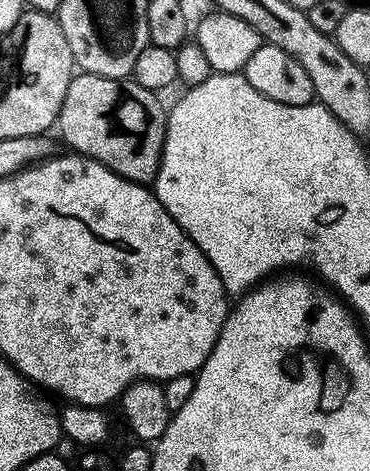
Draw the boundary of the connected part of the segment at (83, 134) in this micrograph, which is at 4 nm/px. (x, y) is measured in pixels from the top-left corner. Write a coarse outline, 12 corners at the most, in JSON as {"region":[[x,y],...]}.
{"region":[[74,75],[56,127],[79,156],[156,177],[166,105],[132,78]]}

